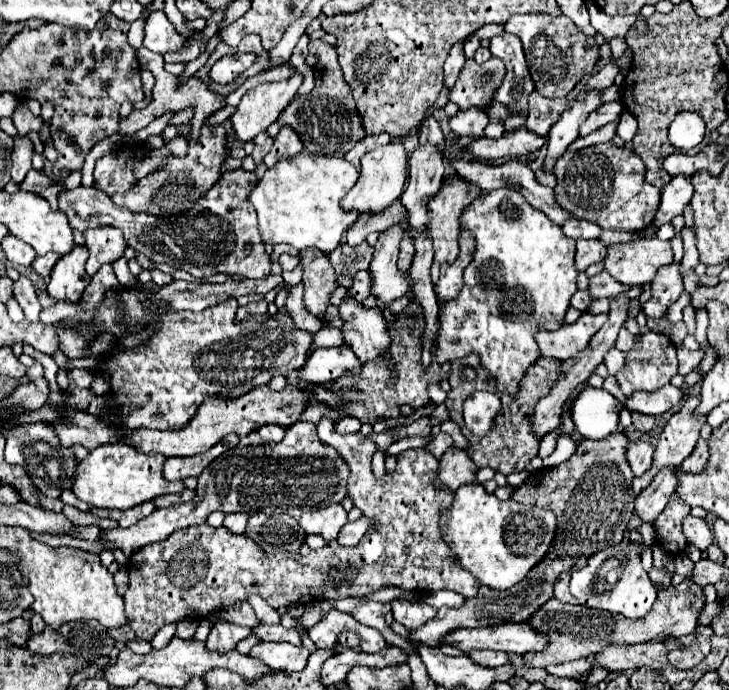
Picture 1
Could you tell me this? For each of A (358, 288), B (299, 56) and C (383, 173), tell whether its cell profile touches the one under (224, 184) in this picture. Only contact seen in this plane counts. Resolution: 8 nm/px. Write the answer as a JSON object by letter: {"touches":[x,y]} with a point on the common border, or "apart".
{"A":"apart","B":"apart","C":"apart"}

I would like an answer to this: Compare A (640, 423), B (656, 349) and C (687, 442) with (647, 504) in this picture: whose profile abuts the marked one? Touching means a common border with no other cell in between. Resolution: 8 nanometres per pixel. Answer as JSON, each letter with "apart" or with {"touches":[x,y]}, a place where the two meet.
{"A":"apart","B":"apart","C":{"touches":[652,478]}}

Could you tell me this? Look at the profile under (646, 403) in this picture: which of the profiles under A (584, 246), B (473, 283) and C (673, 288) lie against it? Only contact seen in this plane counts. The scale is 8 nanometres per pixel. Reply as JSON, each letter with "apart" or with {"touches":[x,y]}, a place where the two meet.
{"A":"apart","B":"apart","C":"apart"}

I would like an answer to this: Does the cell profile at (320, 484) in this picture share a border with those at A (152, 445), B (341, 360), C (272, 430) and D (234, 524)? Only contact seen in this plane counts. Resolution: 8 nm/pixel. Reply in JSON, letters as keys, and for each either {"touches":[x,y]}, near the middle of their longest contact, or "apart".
{"A":{"touches":[293,423]},"B":"apart","C":{"touches":[270,441]},"D":{"touches":[237,512]}}

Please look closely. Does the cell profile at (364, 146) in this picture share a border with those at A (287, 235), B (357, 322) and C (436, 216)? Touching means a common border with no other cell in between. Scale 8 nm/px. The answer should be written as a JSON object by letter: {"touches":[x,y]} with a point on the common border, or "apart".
{"A":{"touches":[351,163]},"B":"apart","C":"apart"}

